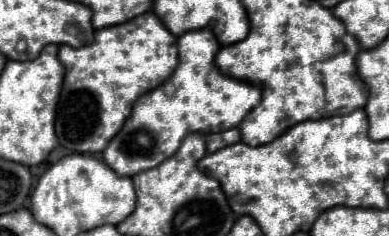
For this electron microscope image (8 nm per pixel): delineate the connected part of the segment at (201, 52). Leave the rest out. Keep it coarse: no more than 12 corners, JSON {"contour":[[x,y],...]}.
{"contour":[[211,26],[177,38],[179,66],[135,102],[103,152],[121,176],[193,132],[239,126],[261,102],[225,76]]}

